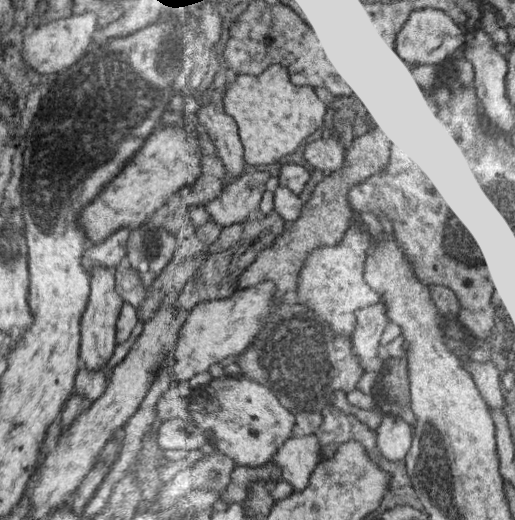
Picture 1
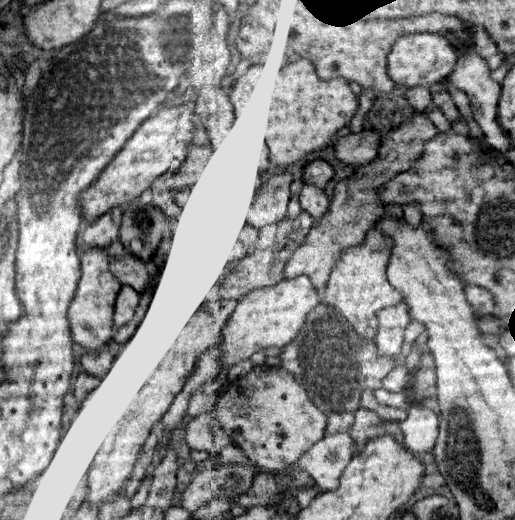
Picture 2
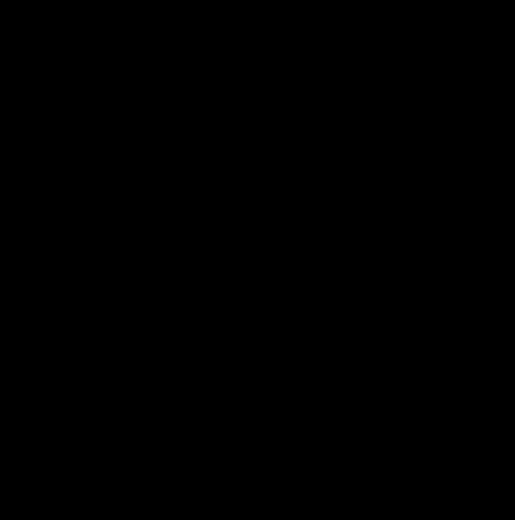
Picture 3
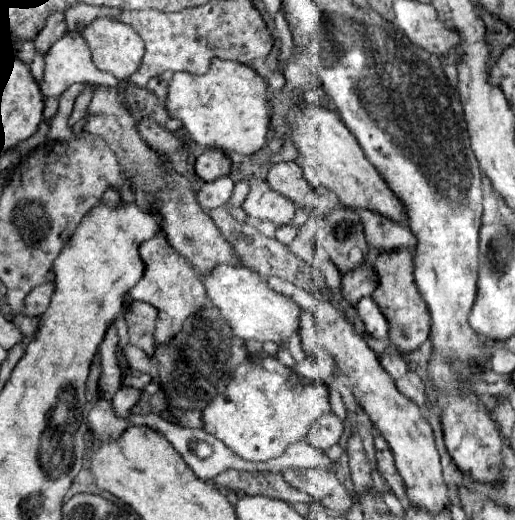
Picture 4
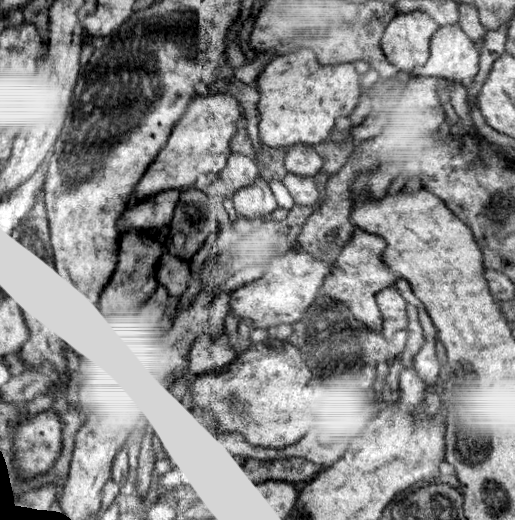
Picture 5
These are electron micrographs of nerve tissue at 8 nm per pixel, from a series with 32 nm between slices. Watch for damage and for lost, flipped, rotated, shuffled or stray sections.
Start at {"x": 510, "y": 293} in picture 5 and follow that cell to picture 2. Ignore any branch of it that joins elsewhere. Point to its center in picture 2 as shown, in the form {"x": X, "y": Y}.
{"x": 482, "y": 303}

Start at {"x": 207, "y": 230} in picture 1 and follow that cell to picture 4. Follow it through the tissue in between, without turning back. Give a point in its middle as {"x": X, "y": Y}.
{"x": 287, "y": 234}

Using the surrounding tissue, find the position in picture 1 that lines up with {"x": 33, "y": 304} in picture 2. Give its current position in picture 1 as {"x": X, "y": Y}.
{"x": 48, "y": 314}

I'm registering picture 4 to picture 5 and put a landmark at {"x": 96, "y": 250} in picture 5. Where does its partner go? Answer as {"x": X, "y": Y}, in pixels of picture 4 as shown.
{"x": 434, "y": 264}

